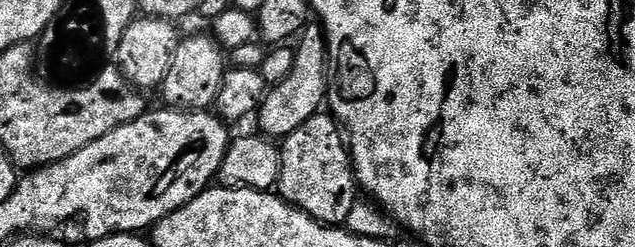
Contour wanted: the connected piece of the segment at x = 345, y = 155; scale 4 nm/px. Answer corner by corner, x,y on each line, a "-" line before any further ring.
327,112
313,115
297,128
297,132
282,139
281,157
277,183
279,197
323,226
342,227
346,224
361,190
355,181
355,164
340,123

